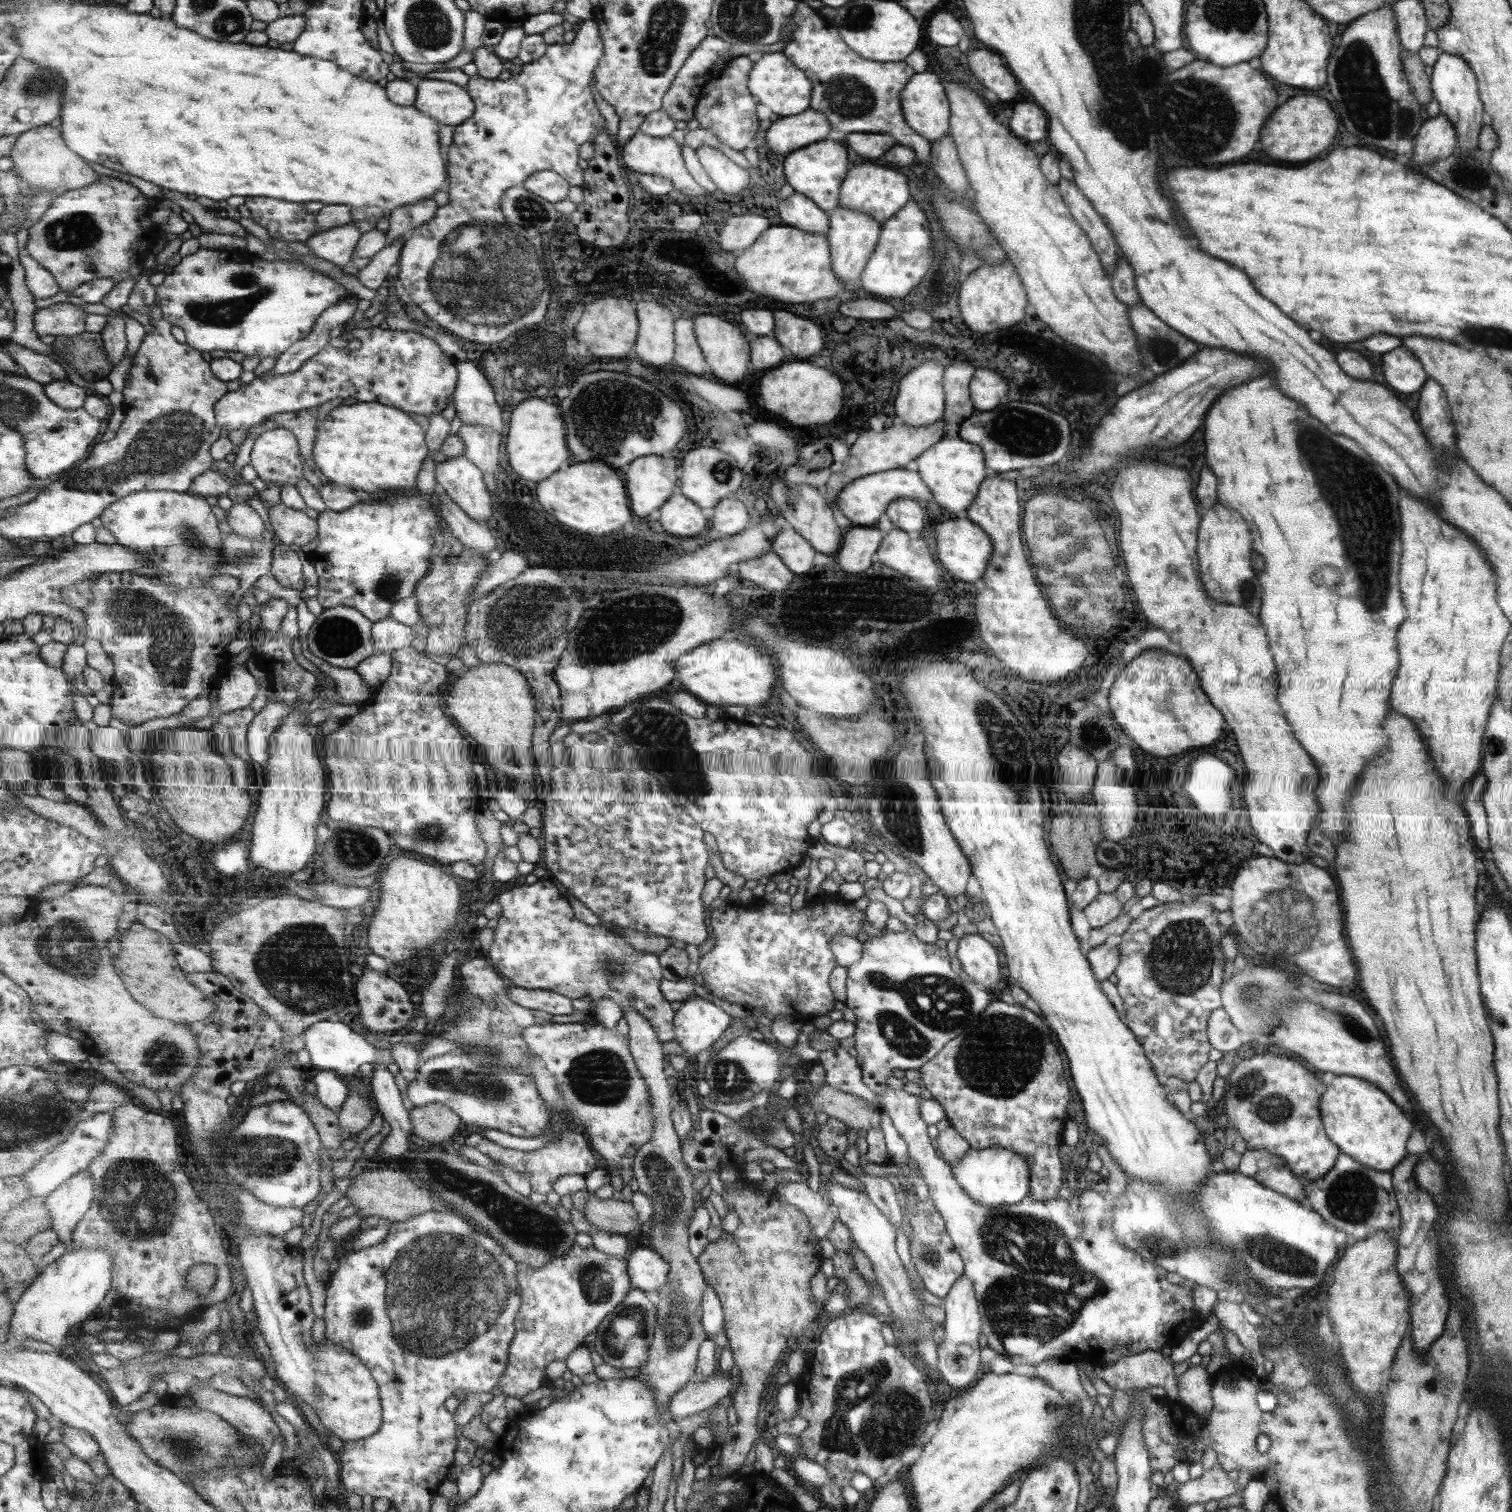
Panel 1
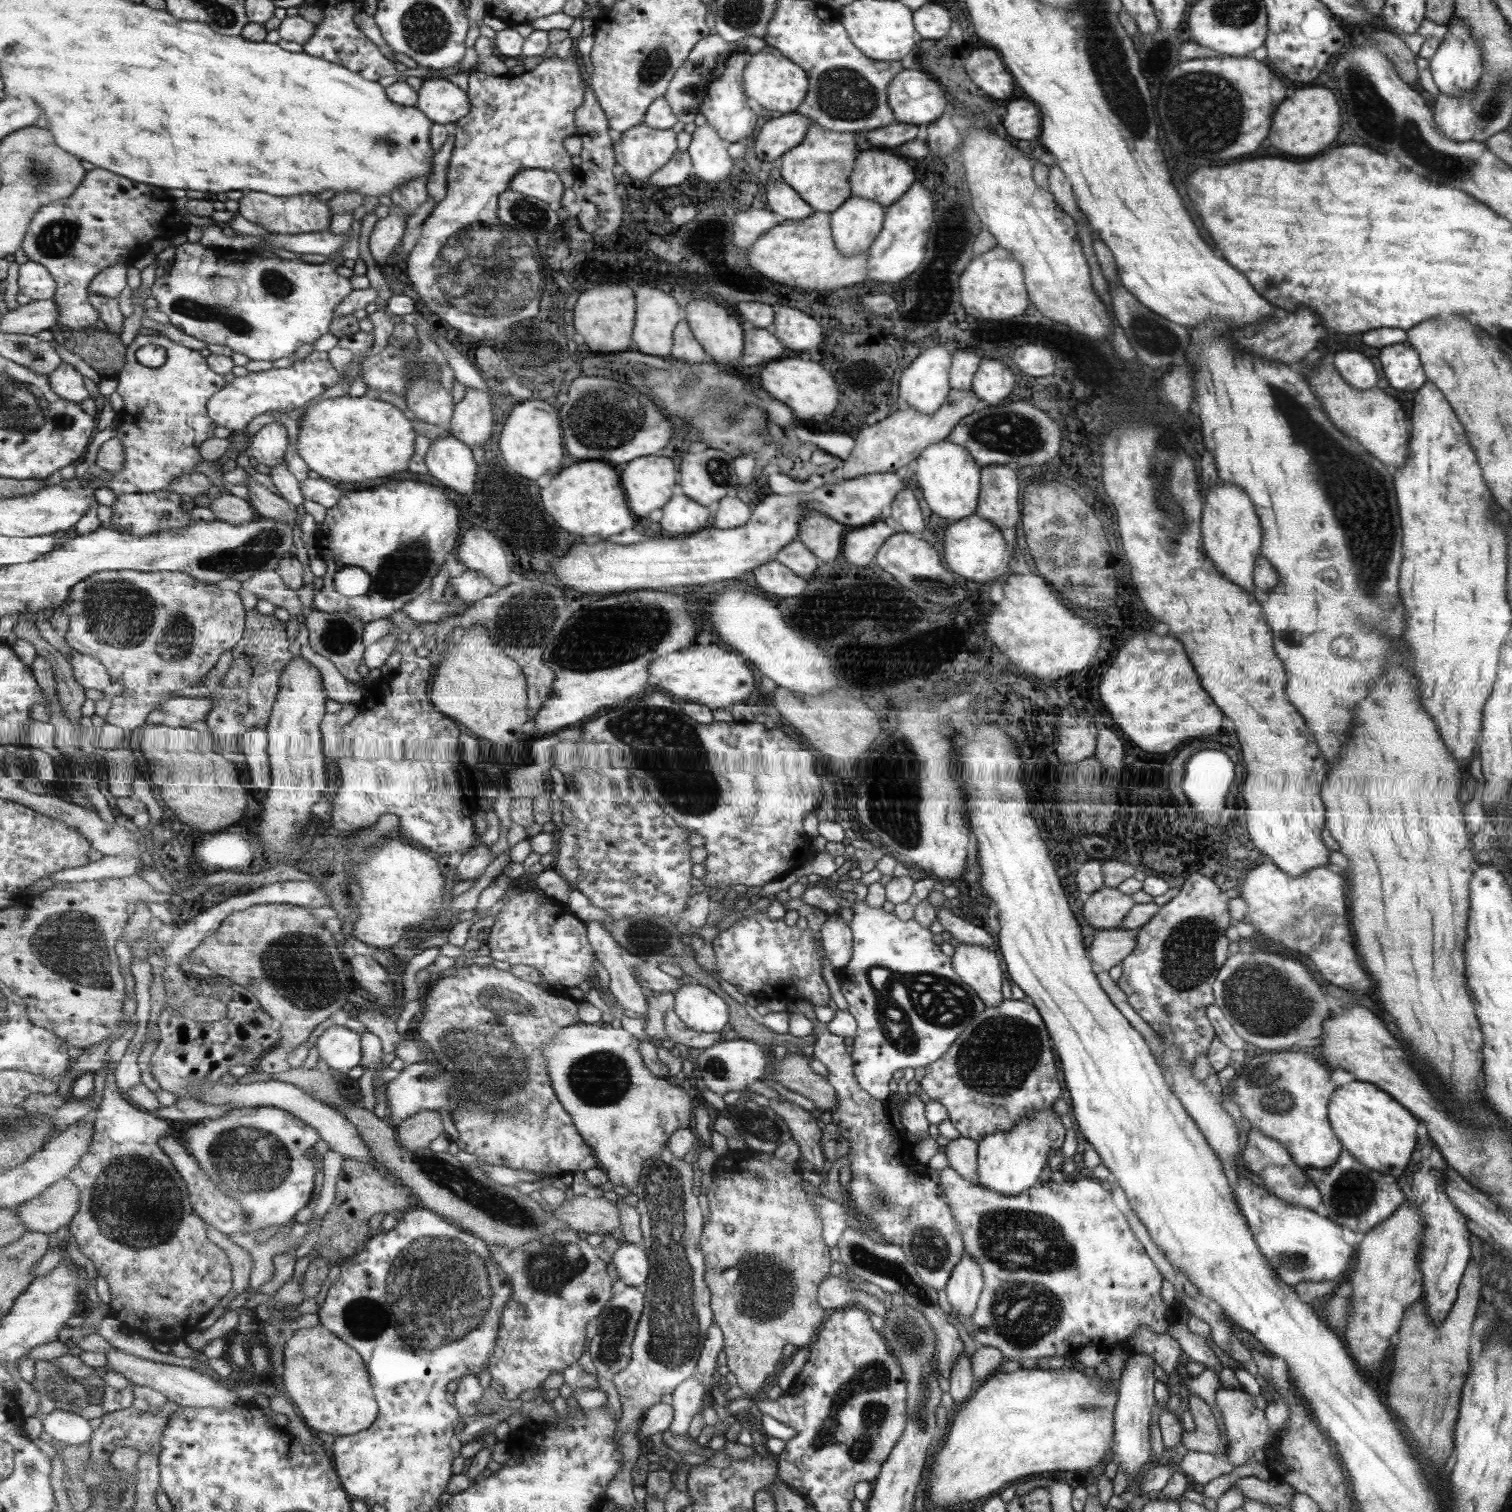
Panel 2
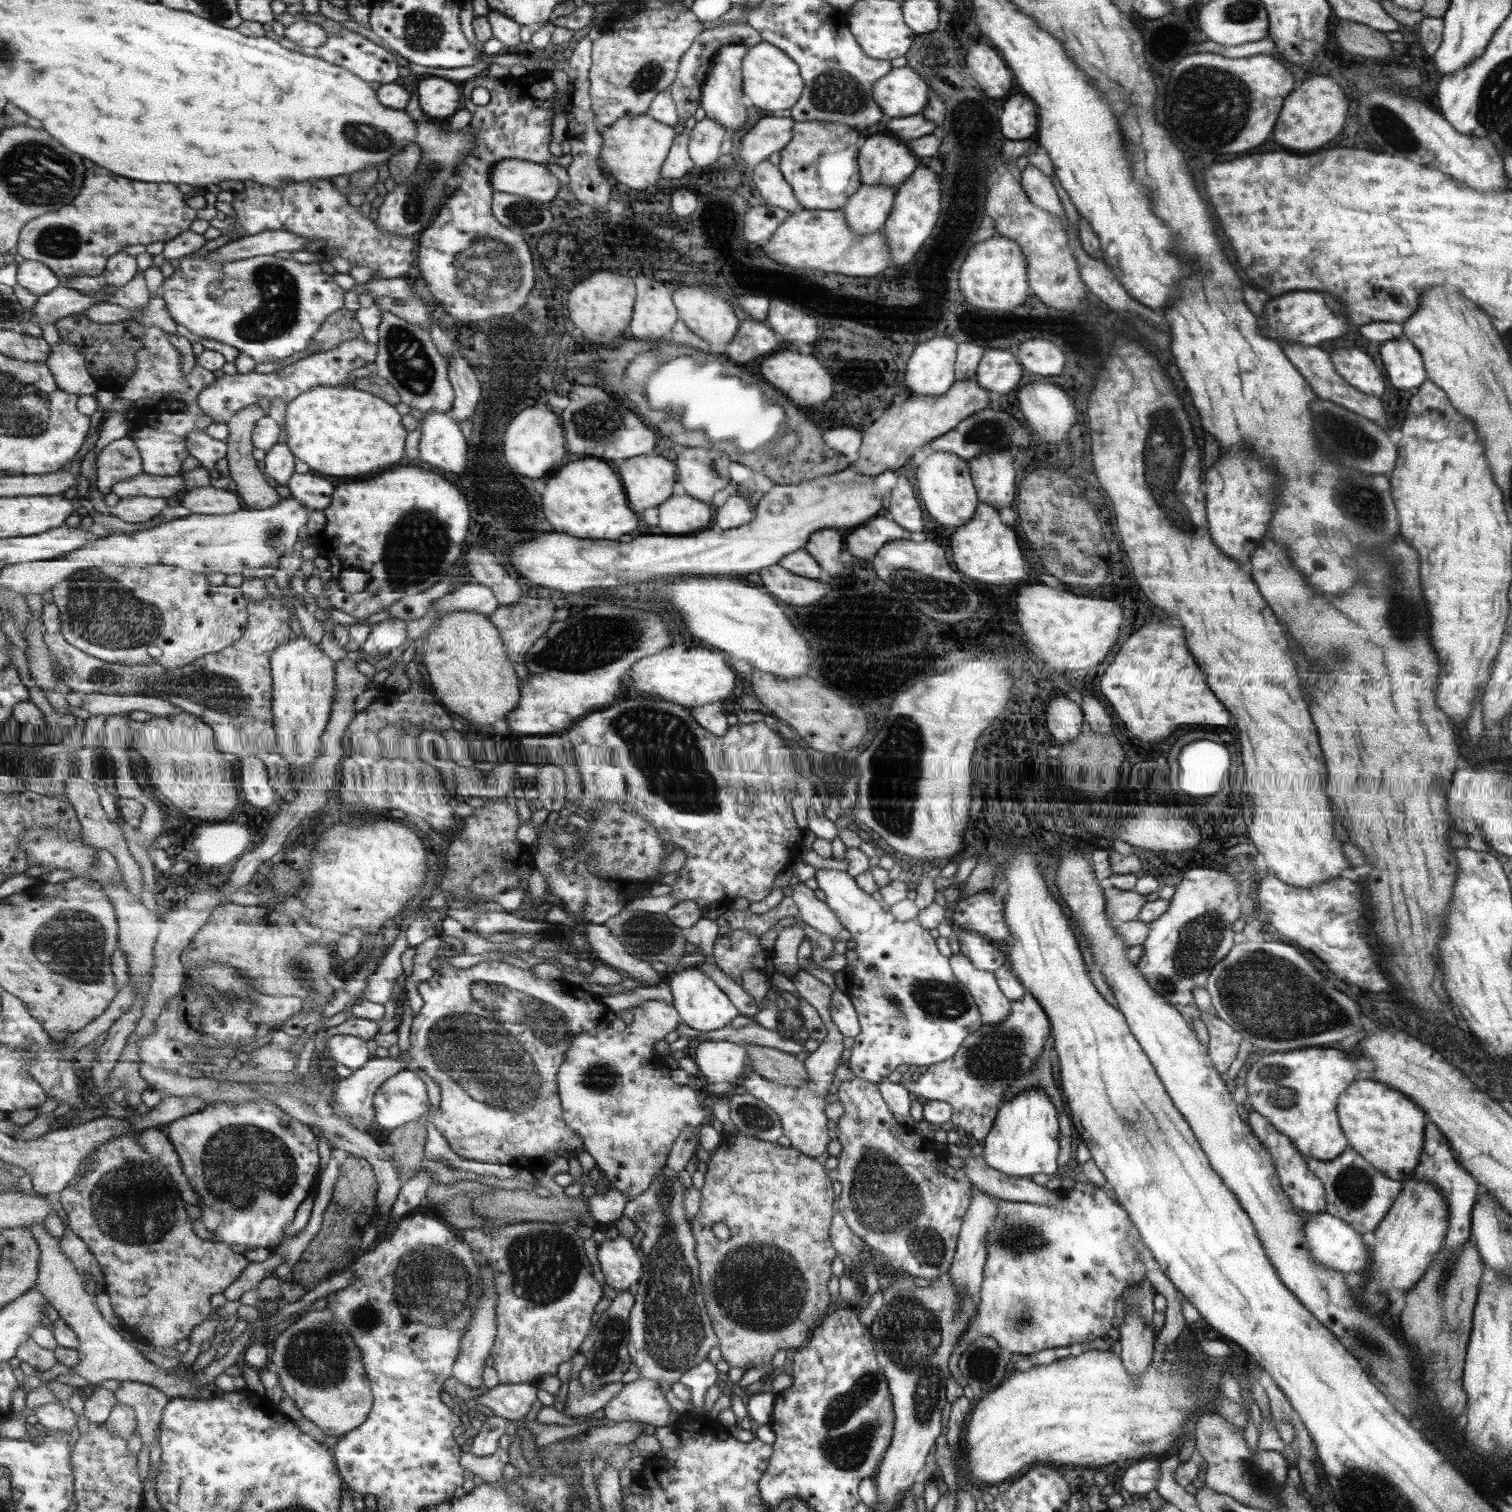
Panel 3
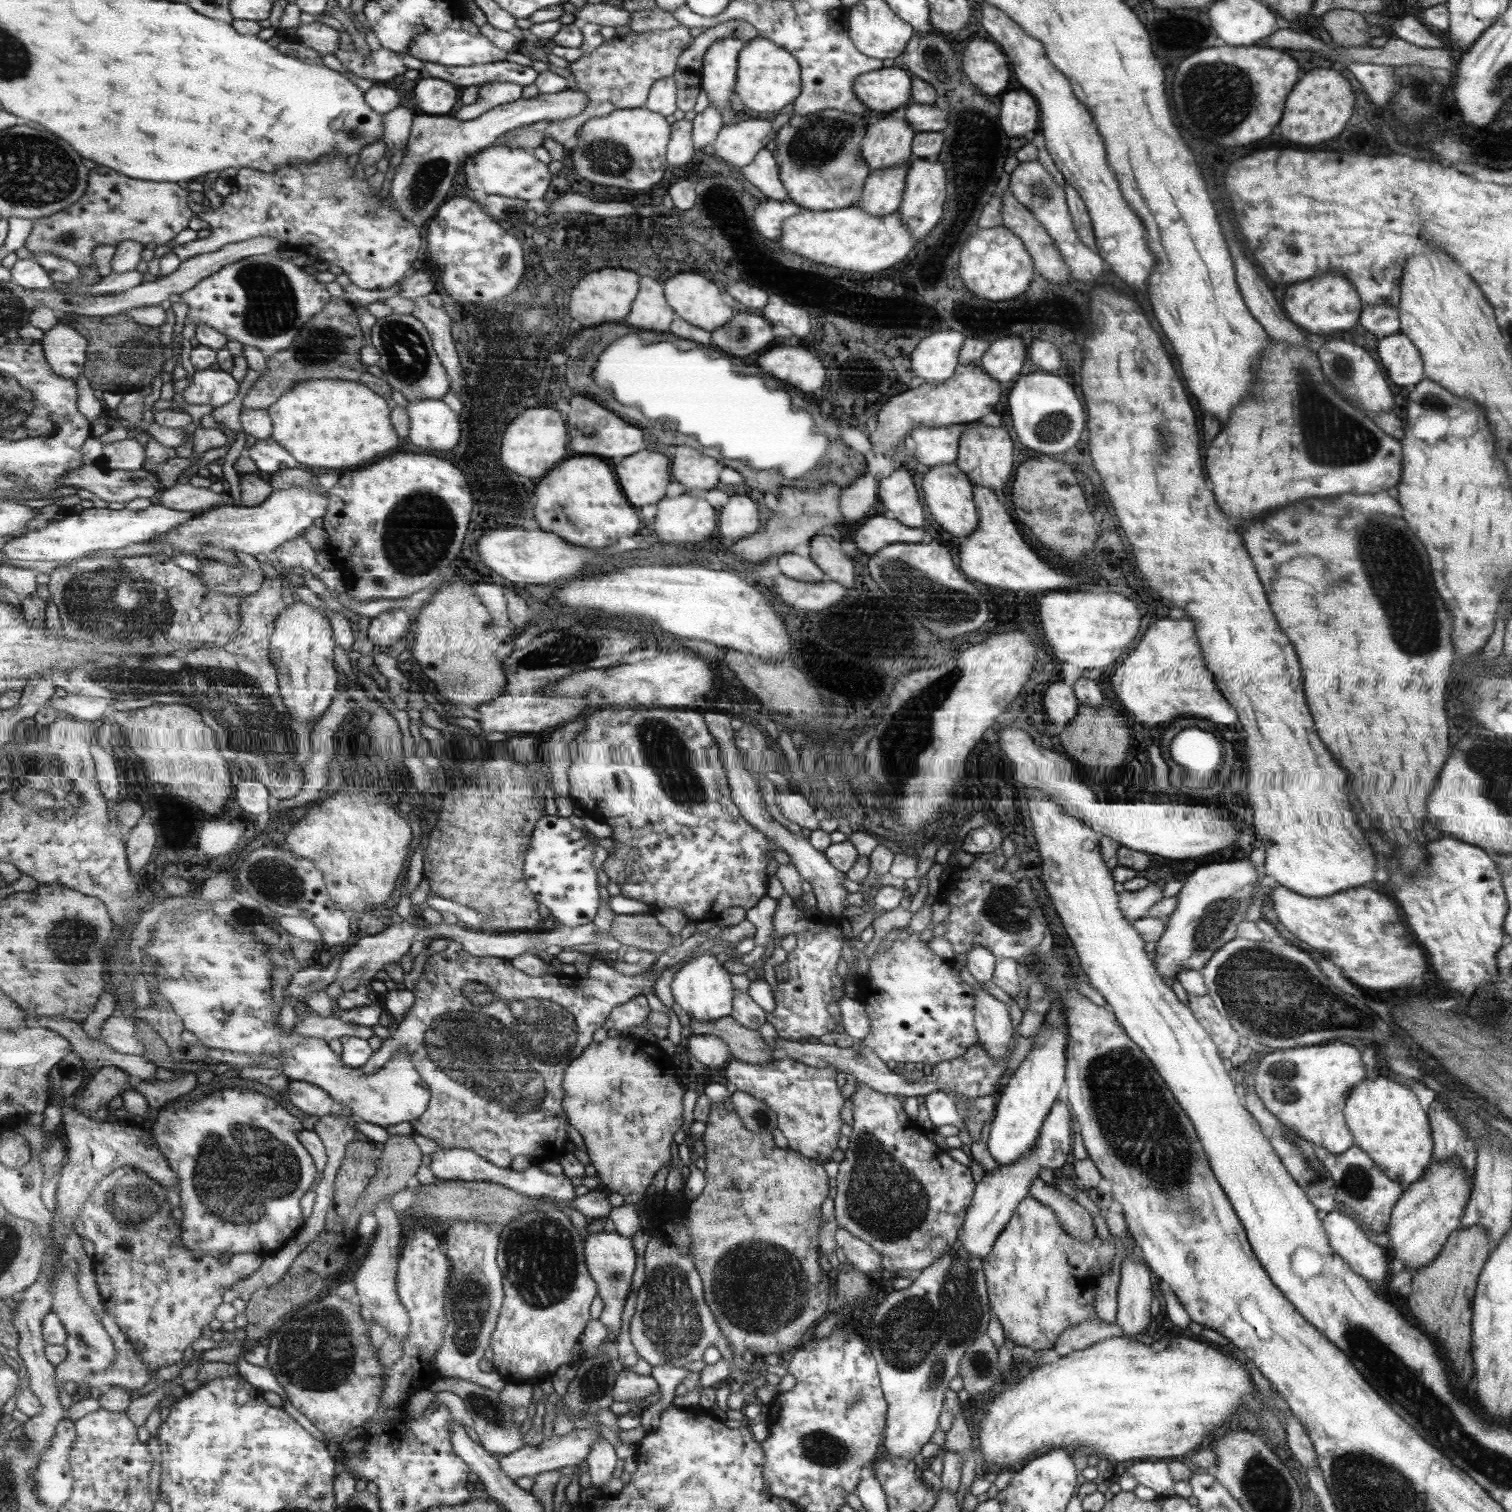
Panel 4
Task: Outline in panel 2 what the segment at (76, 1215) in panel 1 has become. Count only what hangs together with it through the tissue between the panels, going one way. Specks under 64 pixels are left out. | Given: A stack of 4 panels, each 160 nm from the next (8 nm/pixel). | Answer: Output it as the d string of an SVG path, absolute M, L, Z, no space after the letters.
M68 1177L55 1181L47 1190L31 1200L21 1203L14 1208L15 1214L21 1219L21 1223L27 1227L30 1232L53 1234L62 1226L70 1226L79 1212L79 1187Z

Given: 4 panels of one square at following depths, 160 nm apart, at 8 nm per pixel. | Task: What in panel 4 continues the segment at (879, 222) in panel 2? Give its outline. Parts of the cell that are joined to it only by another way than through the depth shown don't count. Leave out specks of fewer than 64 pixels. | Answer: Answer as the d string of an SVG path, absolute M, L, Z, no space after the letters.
M905 163L869 171L862 188L862 198L856 202L855 207L876 217L897 211L906 190L908 168L909 165Z

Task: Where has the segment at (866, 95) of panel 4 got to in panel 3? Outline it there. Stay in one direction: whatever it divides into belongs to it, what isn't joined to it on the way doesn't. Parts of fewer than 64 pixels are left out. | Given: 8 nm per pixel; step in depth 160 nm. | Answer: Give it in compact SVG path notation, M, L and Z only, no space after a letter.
M908 66L891 67L873 84L876 105L882 114L895 118L920 113L926 105L927 86Z

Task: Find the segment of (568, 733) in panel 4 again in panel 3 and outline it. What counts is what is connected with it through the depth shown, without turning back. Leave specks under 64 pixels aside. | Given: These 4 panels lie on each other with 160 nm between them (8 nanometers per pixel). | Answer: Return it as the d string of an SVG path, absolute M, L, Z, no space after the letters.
M553 764L541 767L537 773L537 806L549 813L562 813L567 800L567 774L563 768Z

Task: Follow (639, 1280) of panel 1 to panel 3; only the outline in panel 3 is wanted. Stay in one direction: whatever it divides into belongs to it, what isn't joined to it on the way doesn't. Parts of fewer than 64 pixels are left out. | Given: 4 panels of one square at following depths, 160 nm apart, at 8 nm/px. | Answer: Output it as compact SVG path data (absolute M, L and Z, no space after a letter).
M625 1236L616 1237L614 1240L605 1240L598 1246L598 1261L606 1278L606 1284L617 1293L628 1291L632 1286L639 1283L644 1274L645 1257L638 1252L638 1247Z

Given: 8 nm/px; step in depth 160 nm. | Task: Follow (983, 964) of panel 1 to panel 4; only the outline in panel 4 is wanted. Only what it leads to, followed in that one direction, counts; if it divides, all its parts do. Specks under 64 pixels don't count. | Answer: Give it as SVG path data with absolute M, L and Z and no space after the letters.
M975 989L975 998L974 1026L978 1032L978 1044L992 1062L998 1062L1006 1056L1014 1034L1009 1022L1009 1008L984 989Z

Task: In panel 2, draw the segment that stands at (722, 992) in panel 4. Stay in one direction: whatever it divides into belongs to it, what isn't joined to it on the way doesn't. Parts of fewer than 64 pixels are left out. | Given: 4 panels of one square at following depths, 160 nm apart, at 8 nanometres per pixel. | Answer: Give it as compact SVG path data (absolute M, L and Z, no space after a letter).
M699 983L681 985L674 994L675 1011L685 1026L702 1033L720 1032L727 1024L727 1004L709 987Z

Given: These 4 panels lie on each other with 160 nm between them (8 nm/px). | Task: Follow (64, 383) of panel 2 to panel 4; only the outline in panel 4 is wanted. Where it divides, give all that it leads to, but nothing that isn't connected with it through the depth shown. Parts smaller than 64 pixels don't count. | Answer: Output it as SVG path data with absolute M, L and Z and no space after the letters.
M59 316L58 323L44 334L42 345L46 352L48 361L51 366L63 378L73 379L76 381L80 374L86 372L86 362L88 361L89 341L85 336L79 334L63 316Z

